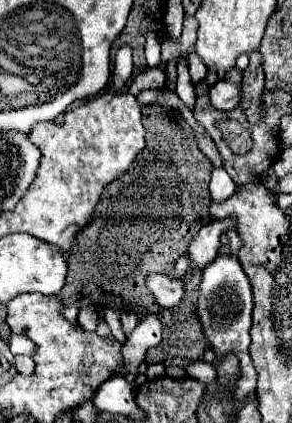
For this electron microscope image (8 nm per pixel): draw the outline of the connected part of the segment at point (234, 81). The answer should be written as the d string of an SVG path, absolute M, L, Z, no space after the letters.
M230 69L222 81L218 81L212 89L210 89L210 103L214 109L220 111L232 111L242 97L242 71Z

